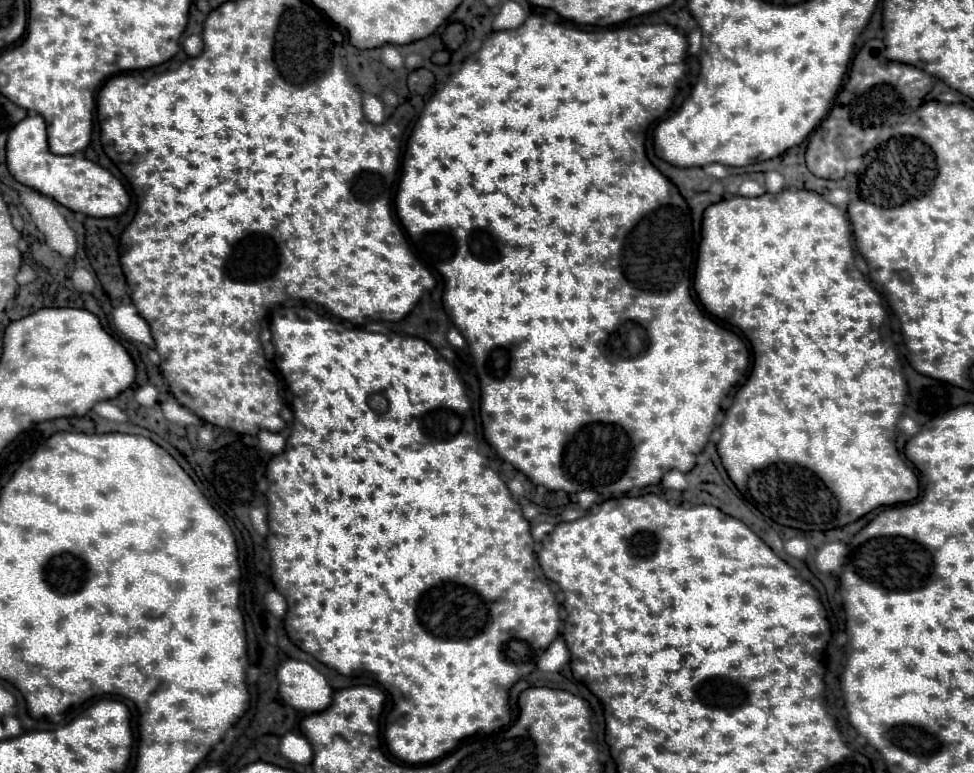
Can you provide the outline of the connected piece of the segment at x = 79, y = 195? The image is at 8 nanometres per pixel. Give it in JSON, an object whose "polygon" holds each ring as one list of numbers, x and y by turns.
{"polygon":[[31,114,11,130,11,136,7,140,7,168,11,176,17,182,57,200,59,204,67,206,73,212,83,212,95,218,109,218,123,214,131,204,131,196,121,184,121,180,115,178,103,166,87,158,53,154,47,144,45,126,47,124,43,116]]}

